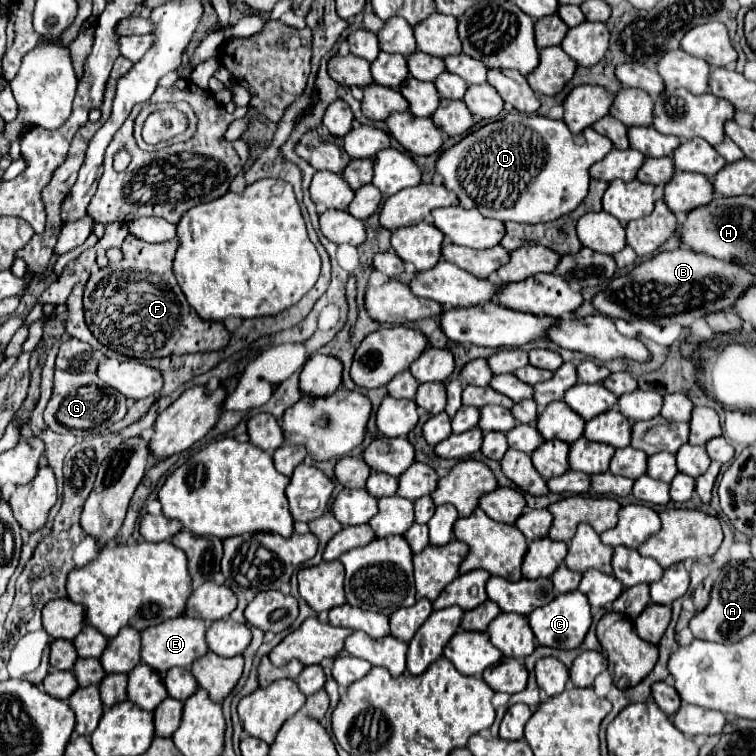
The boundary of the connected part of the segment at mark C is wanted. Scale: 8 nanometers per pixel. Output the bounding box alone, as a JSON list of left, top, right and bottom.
[529,590,591,650]

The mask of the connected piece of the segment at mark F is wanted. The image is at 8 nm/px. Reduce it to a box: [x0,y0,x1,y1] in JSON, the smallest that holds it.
[83,236,229,360]

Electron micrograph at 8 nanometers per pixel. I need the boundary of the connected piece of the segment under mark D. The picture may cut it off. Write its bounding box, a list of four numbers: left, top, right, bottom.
[435,112,611,224]

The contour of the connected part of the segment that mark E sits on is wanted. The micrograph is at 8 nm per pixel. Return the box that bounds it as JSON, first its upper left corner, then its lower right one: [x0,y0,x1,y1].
[141,614,207,672]

